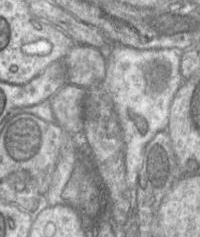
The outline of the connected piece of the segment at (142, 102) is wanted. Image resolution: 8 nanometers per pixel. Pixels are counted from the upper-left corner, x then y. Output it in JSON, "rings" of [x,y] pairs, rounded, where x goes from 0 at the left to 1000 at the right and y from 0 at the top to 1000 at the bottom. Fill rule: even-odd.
{"rings":[[[565,181],[555,198],[510,367],[565,426],[605,536],[625,608],[630,764],[645,802],[680,802],[735,608],[790,557],[835,553],[850,451],[880,388],[915,346],[905,316],[910,219],[880,203],[705,211],[585,181]],[[760,270],[810,270],[830,287],[825,338],[785,363],[760,363],[730,333],[740,283]],[[680,489],[730,511],[735,549],[725,561],[705,561],[665,511]]]}

